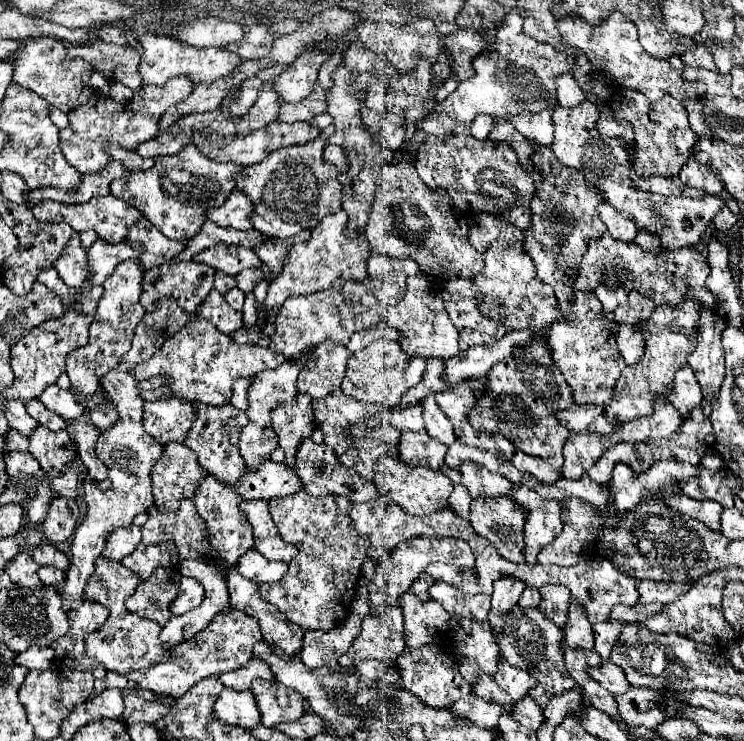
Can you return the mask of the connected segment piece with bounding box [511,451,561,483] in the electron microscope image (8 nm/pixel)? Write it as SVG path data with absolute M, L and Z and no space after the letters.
M517 451L511 459L511 463L519 469L519 471L525 471L525 473L531 473L533 477L537 477L541 483L555 483L561 475L557 471L553 471L549 467L549 463L545 463L543 459L537 459L537 457L531 457L531 455L525 455L521 451Z

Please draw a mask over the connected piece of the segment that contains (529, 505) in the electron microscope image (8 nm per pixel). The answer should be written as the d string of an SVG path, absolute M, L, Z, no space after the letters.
M519 485L513 499L525 507L525 559L537 563L537 553L561 535L561 507L557 501L541 499L533 489Z

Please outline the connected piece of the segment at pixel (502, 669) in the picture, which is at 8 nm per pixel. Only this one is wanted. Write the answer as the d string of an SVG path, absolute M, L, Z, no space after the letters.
M501 659L499 663L499 671L495 673L495 683L507 691L511 695L511 699L517 703L517 699L525 697L535 685L537 679L533 679L533 675L529 675L527 671L521 671L517 667L513 667L511 663L507 663L505 659Z

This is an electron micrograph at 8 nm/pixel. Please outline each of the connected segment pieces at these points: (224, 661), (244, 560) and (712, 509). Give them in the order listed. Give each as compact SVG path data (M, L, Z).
M227 607L221 615L215 615L213 621L209 623L209 627L199 631L193 639L169 649L167 657L161 663L155 663L141 671L129 671L125 675L107 671L105 679L95 679L95 693L115 687L115 689L123 689L123 691L149 689L157 695L179 697L187 689L191 689L197 681L201 681L209 675L221 675L227 671L235 671L235 669L245 667L249 661L257 659L257 655L253 653L253 645L257 641L261 641L261 631L259 631L257 619L251 619L243 611L235 611L233 607Z
M249 549L239 561L237 561L237 571L245 577L245 579L251 579L259 585L263 583L277 583L281 581L289 567L285 561L269 561L265 559L257 549Z
M665 495L665 503L673 507L673 511L679 511L681 515L693 517L701 523L705 523L713 531L721 531L721 513L723 507L715 501L697 501L687 495Z

